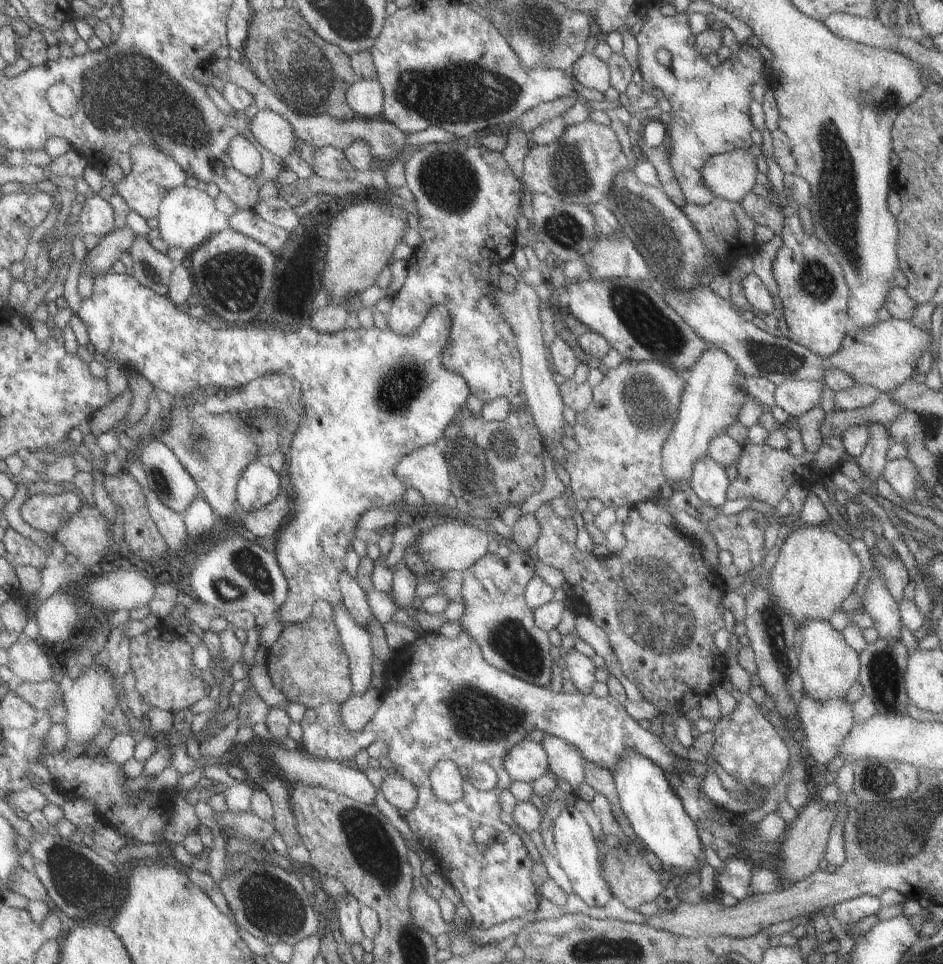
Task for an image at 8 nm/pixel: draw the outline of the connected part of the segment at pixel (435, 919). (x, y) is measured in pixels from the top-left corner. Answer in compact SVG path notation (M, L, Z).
M423 886L416 888L411 896L411 912L415 924L432 933L432 936L450 933L451 924L443 917L441 902L432 898Z

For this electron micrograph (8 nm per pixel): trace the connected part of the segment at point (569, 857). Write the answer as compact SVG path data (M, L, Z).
M557 805L551 809L550 816L552 817L553 840L555 842L552 855L572 883L573 892L588 906L604 906L614 896L603 877L603 872L600 871L598 846L586 819L572 805Z

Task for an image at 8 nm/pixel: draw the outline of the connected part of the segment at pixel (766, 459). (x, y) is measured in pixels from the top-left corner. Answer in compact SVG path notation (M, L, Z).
M841 436L824 437L816 452L805 450L804 454L798 456L794 456L788 449L775 449L768 445L750 442L743 447L740 458L735 464L738 474L736 474L736 480L726 488L726 498L727 500L754 498L756 502L760 500L776 507L792 483L810 487L814 482L820 482L822 479L827 481L831 470L835 472L840 470L840 458L844 453Z

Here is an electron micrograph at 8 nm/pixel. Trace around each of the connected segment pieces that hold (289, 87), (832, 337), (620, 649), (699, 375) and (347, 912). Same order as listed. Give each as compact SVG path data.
M295 7L260 11L250 27L250 36L244 48L251 69L298 112L305 115L329 114L338 120L352 120L359 114L349 103L349 88L362 78L353 64L353 58L337 44L324 40L306 20L302 11Z
M791 210L788 216L784 217L780 235L783 244L772 261L772 276L778 284L779 297L783 304L783 316L788 326L787 338L793 340L796 344L805 346L817 355L830 356L843 344L843 338L849 329L847 309L850 291L841 264L820 240L816 237L808 238L802 232L800 217Z
M543 503L534 515L541 526L536 541L539 562L563 572L565 580L574 587L571 597L574 614L590 617L606 632L624 676L638 687L642 698L652 703L660 714L666 715L666 708L682 702L686 692L701 695L713 692L716 686L723 684L727 660L724 652L719 651L714 644L713 636L720 628L724 628L718 603L728 588L722 575L710 570L705 563L700 540L682 530L674 532L659 521L646 521L634 507L623 522L626 545L622 551L610 553L604 558L595 557L576 547L577 527L572 517L556 516L548 503Z
M714 345L696 359L685 382L675 423L661 450L663 473L672 487L690 481L694 463L709 452L709 442L723 435L731 424L738 421L738 413L747 396L746 377L736 362Z
M350 894L336 901L341 932L348 945L356 946L364 942L367 934L361 923L361 910L363 908L360 899Z

